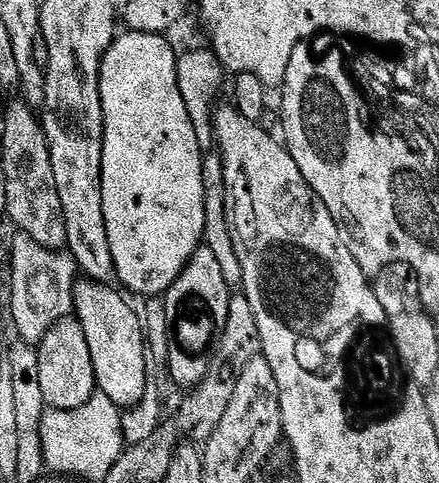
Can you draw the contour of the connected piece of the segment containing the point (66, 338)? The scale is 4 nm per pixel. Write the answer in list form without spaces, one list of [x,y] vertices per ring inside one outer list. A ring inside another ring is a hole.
[[[71,315],[58,320],[37,344],[37,367],[42,402],[47,408],[72,410],[84,406],[96,392],[91,353],[78,318]]]

